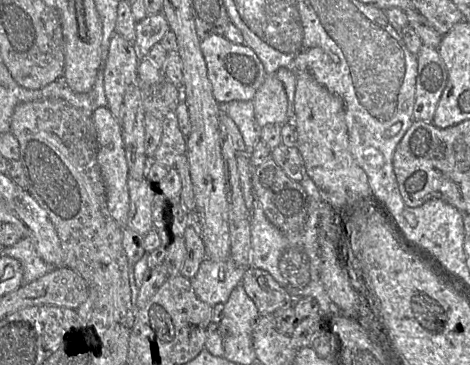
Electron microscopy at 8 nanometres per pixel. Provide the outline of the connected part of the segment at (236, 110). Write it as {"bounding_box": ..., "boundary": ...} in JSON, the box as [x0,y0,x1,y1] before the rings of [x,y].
{"bounding_box":[220,100,262,155],"boundary":[[[252,100],[222,103],[220,104],[220,112],[235,122],[246,145],[246,153],[242,154],[250,155],[254,146],[260,141],[262,128],[255,119]]]}

